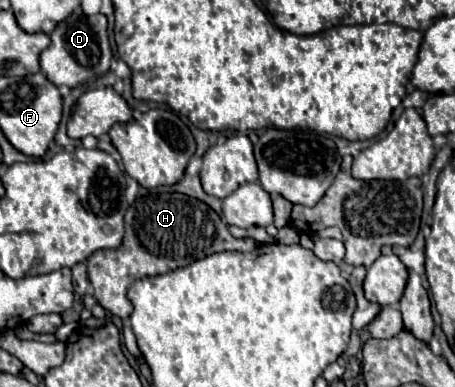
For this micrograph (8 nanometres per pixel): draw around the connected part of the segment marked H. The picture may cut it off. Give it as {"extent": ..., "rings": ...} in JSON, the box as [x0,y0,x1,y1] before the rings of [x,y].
{"extent":[88,192,256,320],"rings":[[[146,192],[136,198],[136,204],[126,212],[124,242],[116,250],[96,250],[88,260],[88,280],[94,286],[94,298],[104,310],[126,320],[132,312],[132,304],[126,298],[128,286],[144,276],[158,276],[180,266],[188,266],[200,258],[216,252],[236,250],[250,252],[256,248],[252,238],[234,238],[220,216],[204,202],[186,194]]]}

